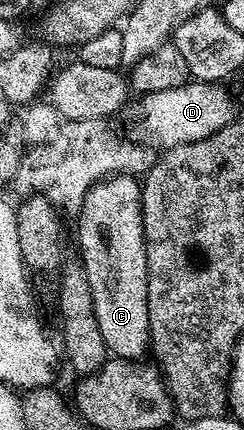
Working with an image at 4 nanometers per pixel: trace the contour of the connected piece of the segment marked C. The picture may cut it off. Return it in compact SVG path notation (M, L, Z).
M113 174L94 183L84 196L76 226L78 253L92 289L93 316L107 353L140 360L149 353L152 333L148 319L148 261L142 224L141 183L126 174Z

